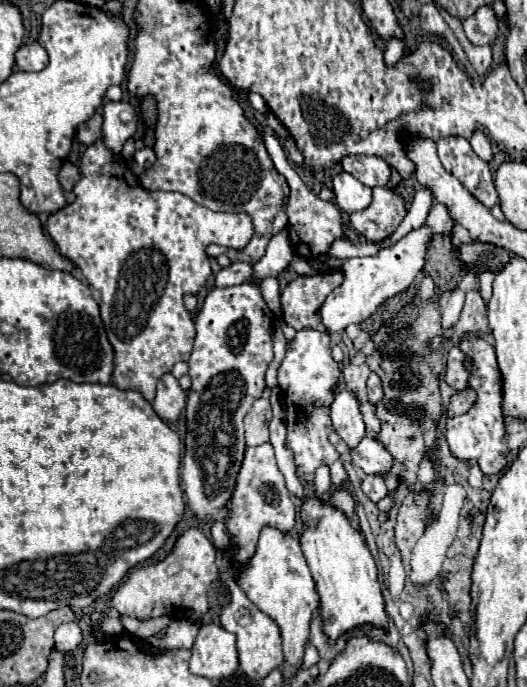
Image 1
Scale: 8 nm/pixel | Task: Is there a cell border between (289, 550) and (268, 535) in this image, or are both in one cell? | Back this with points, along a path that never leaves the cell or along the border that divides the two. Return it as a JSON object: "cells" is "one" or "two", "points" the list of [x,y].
{"cells":"one","points":[[278,547]]}

